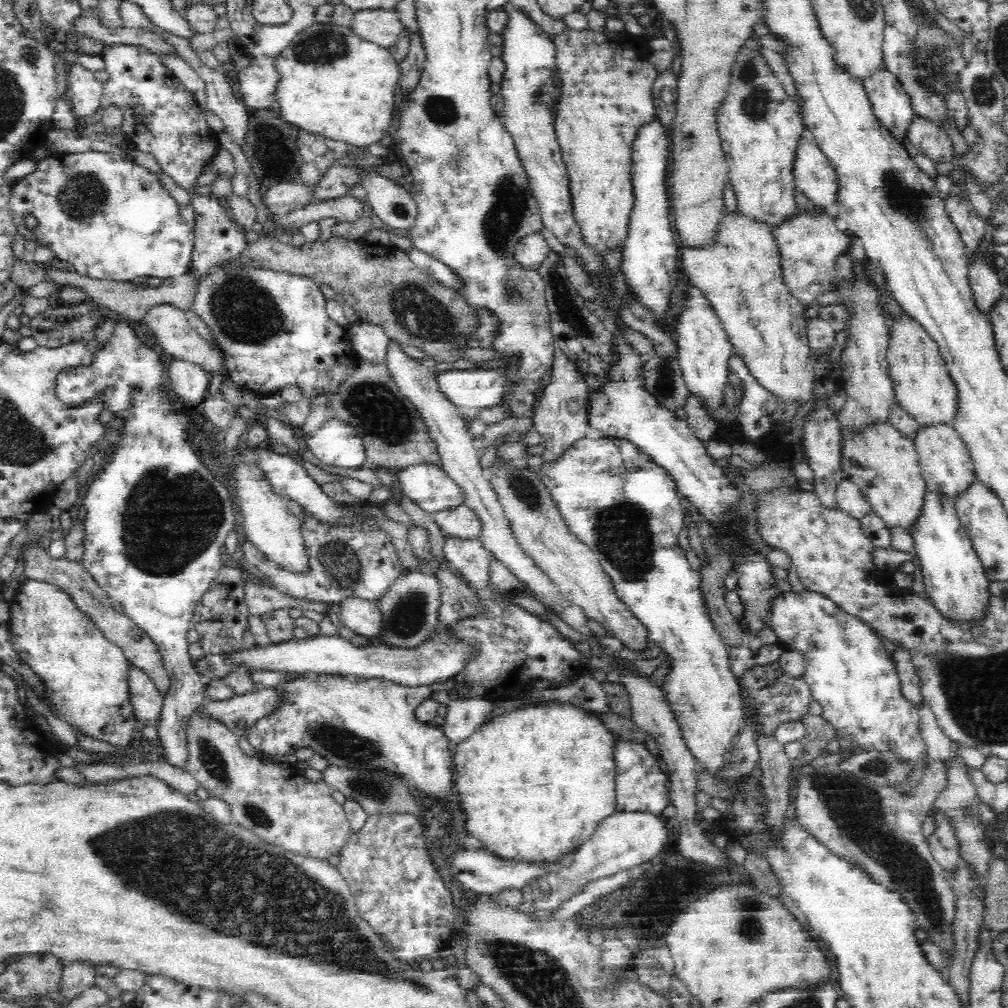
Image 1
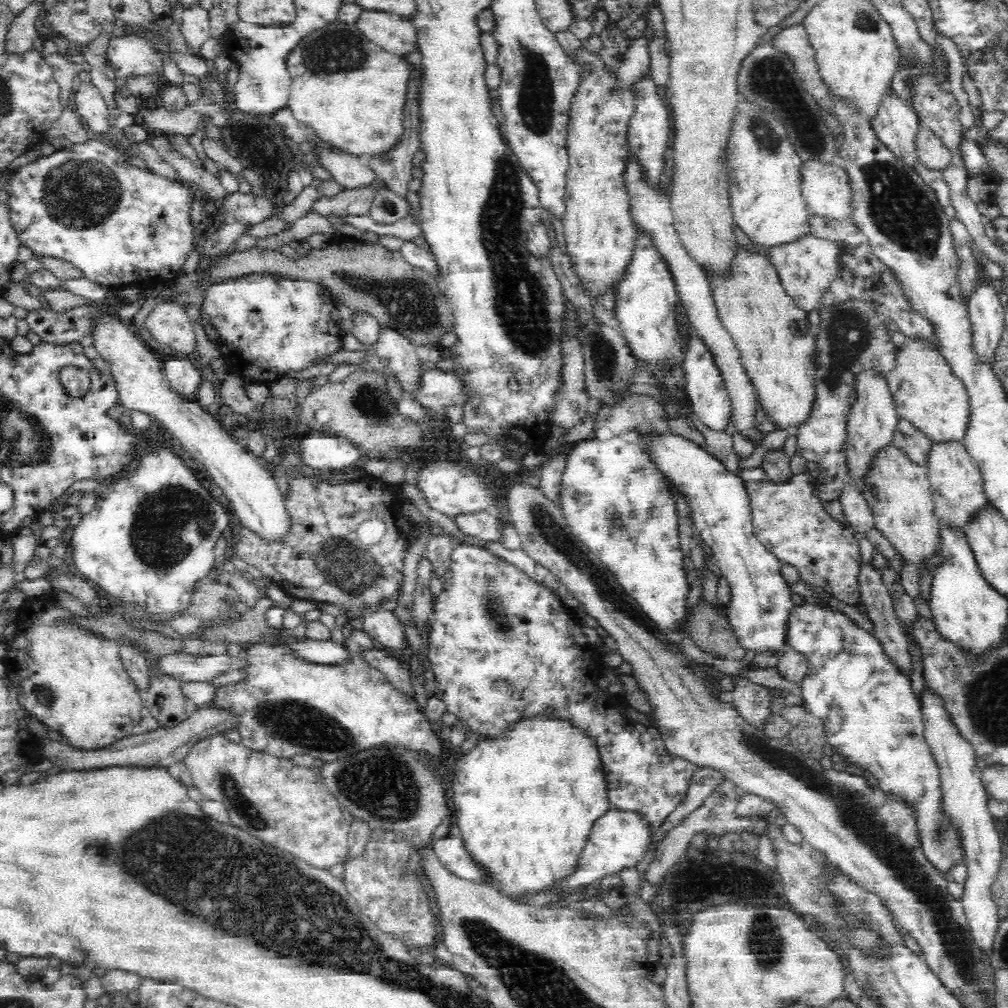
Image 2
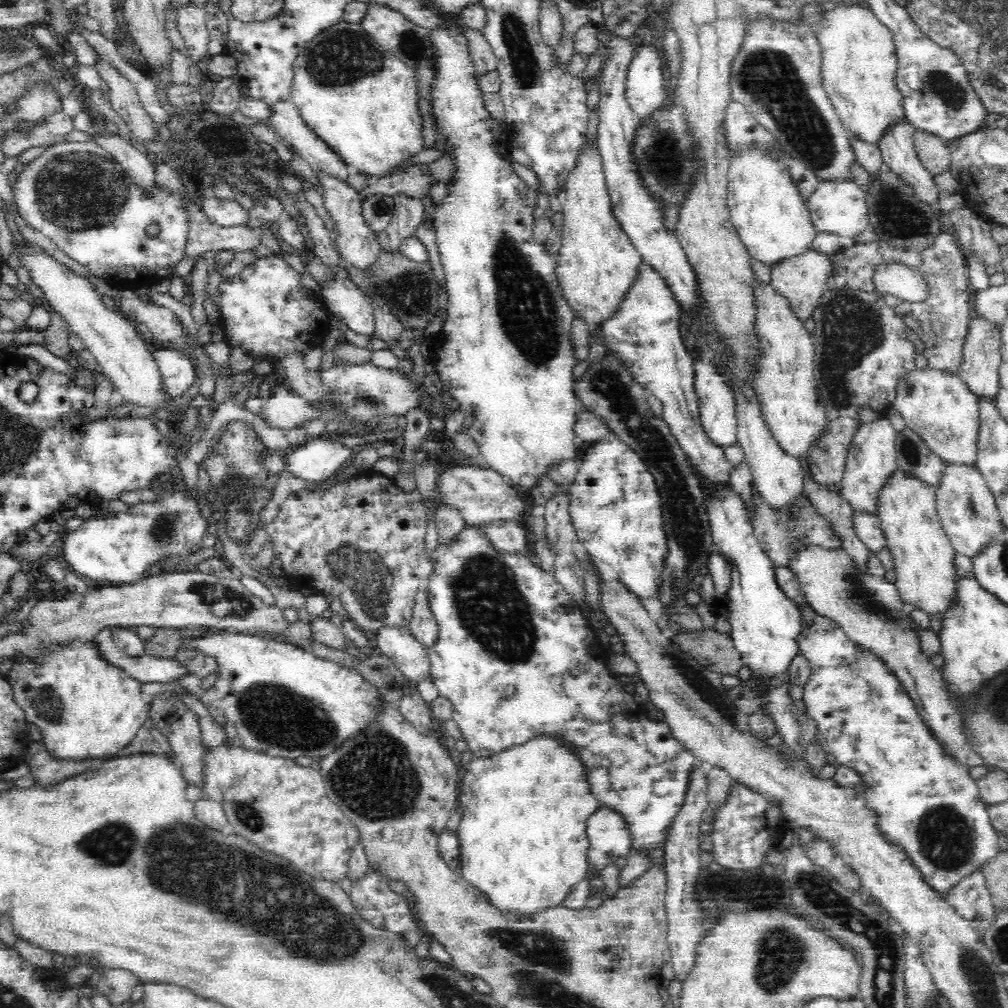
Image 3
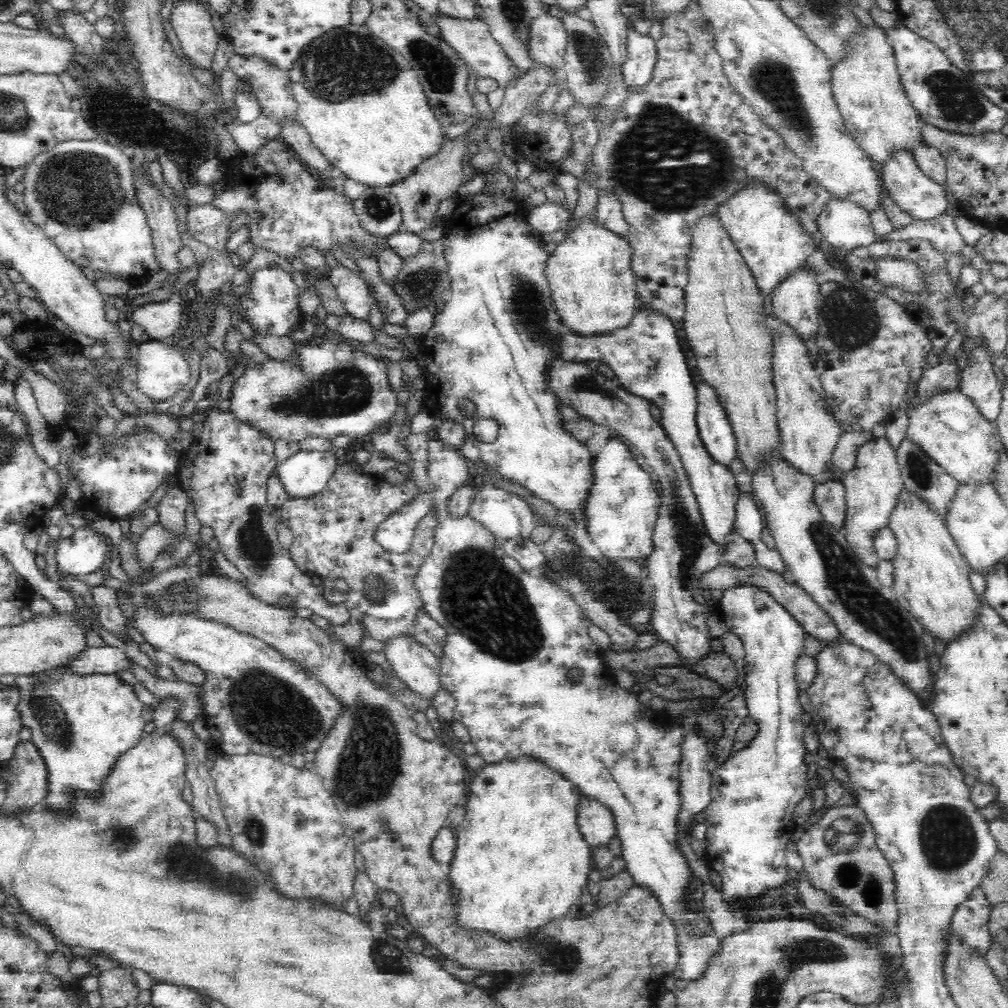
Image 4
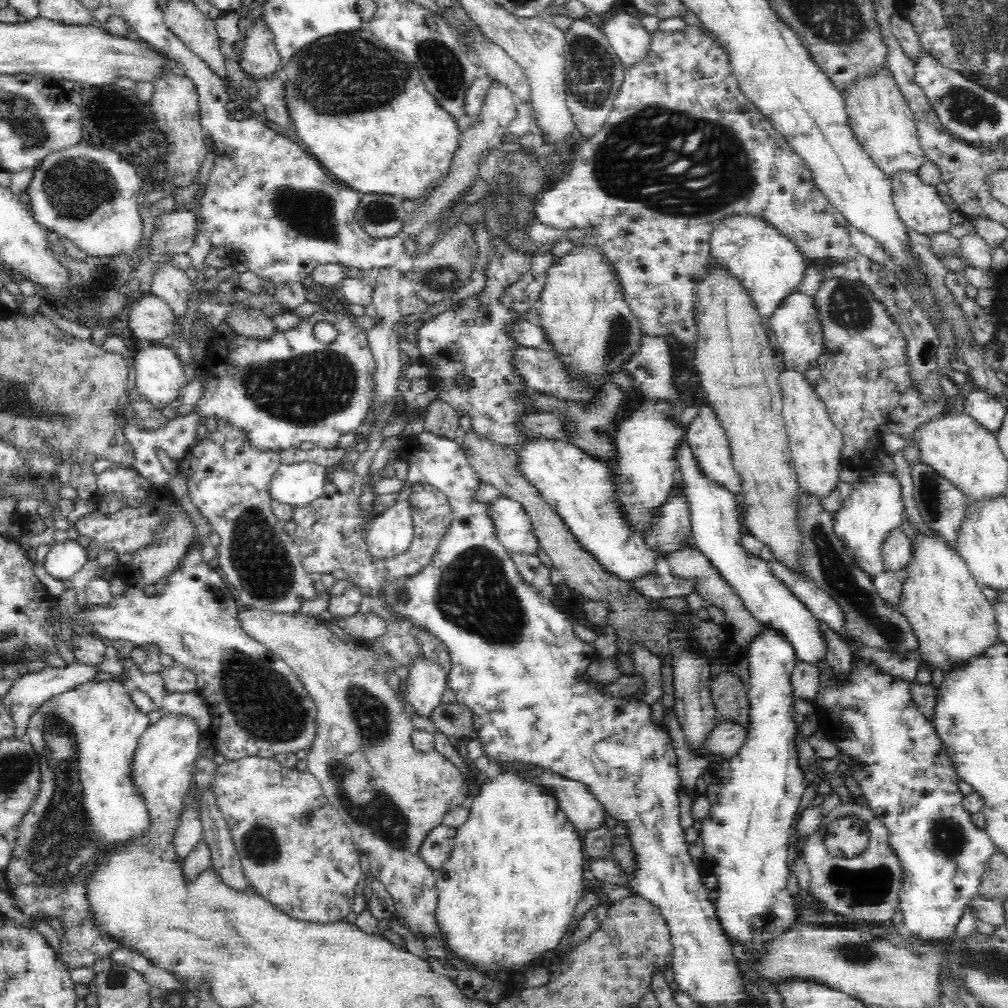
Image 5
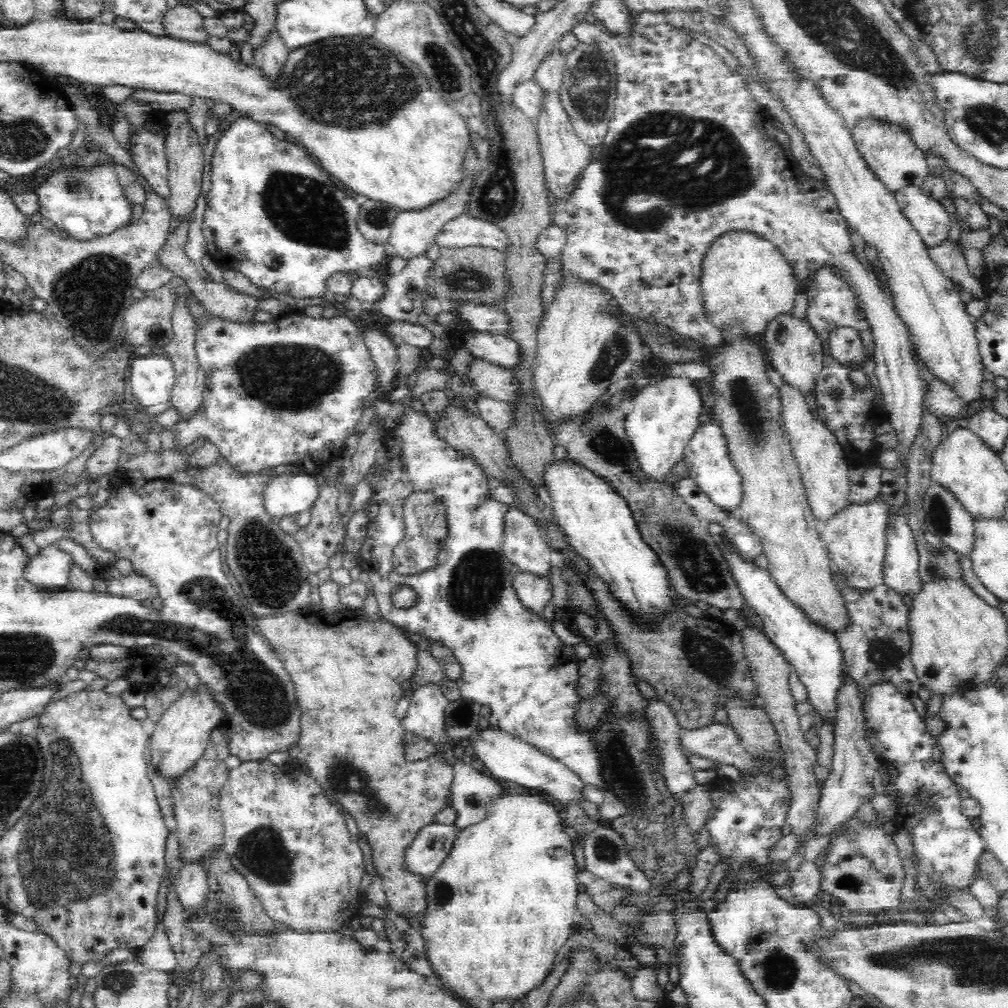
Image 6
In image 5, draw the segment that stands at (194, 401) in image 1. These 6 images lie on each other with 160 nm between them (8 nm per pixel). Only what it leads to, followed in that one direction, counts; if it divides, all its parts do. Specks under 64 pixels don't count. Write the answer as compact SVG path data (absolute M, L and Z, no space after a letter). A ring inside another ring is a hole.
M146 346L133 351L135 366L134 392L146 396L149 403L166 404L180 398L187 384L183 364L166 346Z

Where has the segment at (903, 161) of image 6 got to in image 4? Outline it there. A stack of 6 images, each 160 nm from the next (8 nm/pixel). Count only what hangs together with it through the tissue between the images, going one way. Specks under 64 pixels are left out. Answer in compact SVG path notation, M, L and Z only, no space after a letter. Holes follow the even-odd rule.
M859 22L859 29L854 29L843 42L844 56L840 60L830 61L830 86L833 101L840 111L842 121L858 146L876 163L883 163L896 149L908 149L913 152L916 139L921 136L921 123L917 113L909 105L907 94L901 85L894 50L888 40L884 27L876 23L871 25Z

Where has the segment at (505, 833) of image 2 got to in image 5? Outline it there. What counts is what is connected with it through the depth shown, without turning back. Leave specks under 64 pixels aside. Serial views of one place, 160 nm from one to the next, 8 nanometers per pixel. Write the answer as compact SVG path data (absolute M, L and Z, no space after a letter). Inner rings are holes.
M501 771L482 782L478 786L478 794L474 795L472 801L467 804L469 815L467 820L457 828L455 845L448 860L435 871L437 892L439 894L436 917L438 926L442 927L444 935L447 936L447 946L455 952L458 960L464 960L472 964L474 970L496 970L506 966L522 966L530 960L537 960L544 956L546 950L556 948L561 939L576 923L574 916L576 904L583 898L586 892L584 883L584 860L586 856L583 851L583 836L572 826L566 813L560 807L558 799L552 795L552 791L546 785L540 785L532 781L532 775L522 775L520 771Z

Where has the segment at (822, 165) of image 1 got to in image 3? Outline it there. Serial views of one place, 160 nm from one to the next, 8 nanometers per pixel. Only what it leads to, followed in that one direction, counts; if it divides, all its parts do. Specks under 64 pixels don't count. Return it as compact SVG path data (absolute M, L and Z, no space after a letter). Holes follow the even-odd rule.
M819 179L814 192L808 196L807 207L816 231L838 235L844 243L868 229L866 195L854 180Z

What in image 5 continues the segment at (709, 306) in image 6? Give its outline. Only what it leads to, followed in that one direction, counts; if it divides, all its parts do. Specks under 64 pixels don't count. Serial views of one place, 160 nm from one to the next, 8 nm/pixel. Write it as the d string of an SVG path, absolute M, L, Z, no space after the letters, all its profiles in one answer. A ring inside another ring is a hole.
M734 213L716 221L710 240L710 257L728 267L754 299L761 317L770 317L782 299L804 278L806 256L800 247L762 215Z

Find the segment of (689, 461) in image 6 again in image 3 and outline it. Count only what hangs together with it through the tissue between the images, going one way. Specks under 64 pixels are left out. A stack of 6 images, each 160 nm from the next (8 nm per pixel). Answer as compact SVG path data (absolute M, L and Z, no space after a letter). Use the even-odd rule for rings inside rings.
M705 356L693 361L694 391L699 405L700 421L708 438L723 449L737 442L736 412L734 409L734 396L729 390L725 379L717 368Z

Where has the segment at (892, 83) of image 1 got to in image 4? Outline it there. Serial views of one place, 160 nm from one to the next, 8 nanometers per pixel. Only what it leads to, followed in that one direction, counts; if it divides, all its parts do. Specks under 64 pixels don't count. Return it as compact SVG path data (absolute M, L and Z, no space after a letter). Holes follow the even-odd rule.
M904 147L896 149L888 155L888 158L885 158L882 164L882 182L889 191L889 197L901 210L910 214L915 220L922 221L930 220L946 212L948 200L945 185L937 183L924 174L924 171L916 164L912 151Z

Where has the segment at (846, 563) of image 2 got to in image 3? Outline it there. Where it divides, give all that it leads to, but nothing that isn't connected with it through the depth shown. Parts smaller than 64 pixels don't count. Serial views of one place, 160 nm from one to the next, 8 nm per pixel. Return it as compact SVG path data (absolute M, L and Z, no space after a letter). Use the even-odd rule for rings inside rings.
M753 480L750 482L751 487L751 524L753 525L754 535L764 552L772 559L776 566L788 567L788 564L794 560L796 552L802 546L818 546L827 552L841 550L843 548L843 538L835 530L835 524L824 517L808 495L800 491L789 503L783 507L772 507L768 505L760 489L756 489Z

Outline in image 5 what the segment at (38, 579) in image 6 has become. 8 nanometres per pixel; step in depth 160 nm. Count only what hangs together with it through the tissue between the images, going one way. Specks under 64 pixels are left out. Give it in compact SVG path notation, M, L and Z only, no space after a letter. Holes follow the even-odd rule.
M71 535L64 542L54 542L44 558L46 571L64 583L86 566L88 554L93 552L80 546L75 539Z

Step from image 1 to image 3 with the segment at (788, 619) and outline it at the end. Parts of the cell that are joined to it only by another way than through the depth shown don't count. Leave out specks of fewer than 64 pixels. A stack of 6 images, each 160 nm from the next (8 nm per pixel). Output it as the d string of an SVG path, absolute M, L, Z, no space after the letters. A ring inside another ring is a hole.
M816 615L814 620L810 624L802 626L800 632L796 635L796 642L798 645L799 653L808 659L811 674L808 681L805 682L802 702L806 706L806 712L818 725L818 734L816 739L818 743L822 745L822 748L826 750L830 760L836 760L842 767L846 767L859 775L860 782L864 784L866 788L866 805L872 807L876 813L878 813L878 825L882 829L882 833L894 841L894 843L900 843L902 849L908 853L908 857L916 863L916 867L919 868L923 878L927 880L927 884L935 888L937 892L946 896L948 890L952 890L954 884L958 884L962 878L966 875L970 875L970 872L974 870L982 870L982 865L993 856L996 856L1002 849L999 847L999 837L996 829L990 822L990 817L987 811L987 805L982 797L979 795L979 790L975 780L973 780L968 771L961 764L953 762L951 758L943 755L941 752L941 744L931 736L931 733L926 728L926 725L922 722L922 717L919 715L919 711L914 704L914 701L910 698L910 695L904 689L902 681L900 681L895 674L889 670L888 665L874 653L860 645L860 643L848 638L848 635L842 630L842 627L829 618Z

